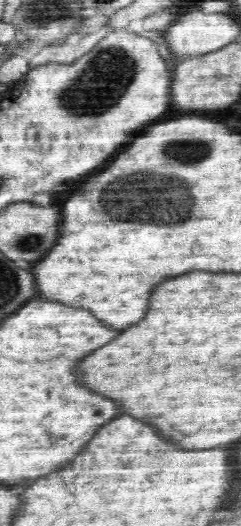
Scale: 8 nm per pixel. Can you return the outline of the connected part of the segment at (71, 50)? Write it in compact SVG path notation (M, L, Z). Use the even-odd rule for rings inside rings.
M104 26L97 32L86 35L80 33L69 35L63 41L44 46L30 59L29 69L46 63L73 63L79 57L87 55L108 34L109 26Z

